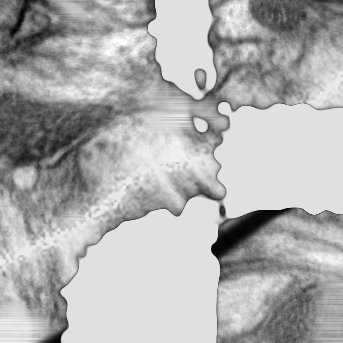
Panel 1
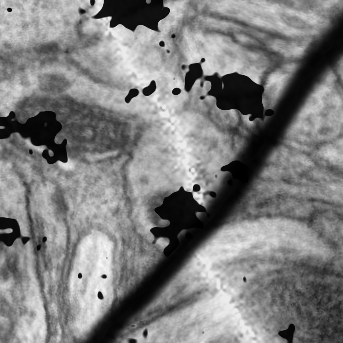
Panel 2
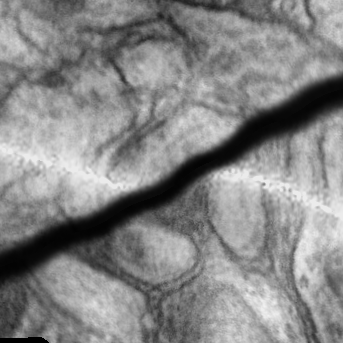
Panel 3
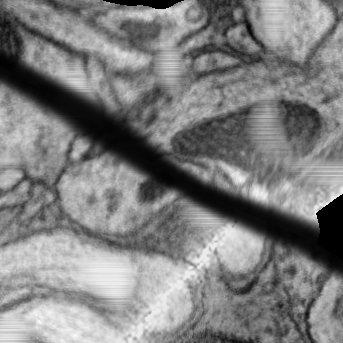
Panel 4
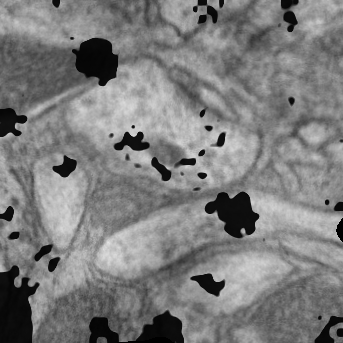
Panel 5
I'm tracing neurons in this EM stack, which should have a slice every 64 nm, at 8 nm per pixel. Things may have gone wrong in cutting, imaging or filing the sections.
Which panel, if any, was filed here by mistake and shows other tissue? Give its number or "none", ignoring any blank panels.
none

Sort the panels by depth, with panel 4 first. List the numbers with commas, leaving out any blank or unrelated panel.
4, 5, 1, 3, 2

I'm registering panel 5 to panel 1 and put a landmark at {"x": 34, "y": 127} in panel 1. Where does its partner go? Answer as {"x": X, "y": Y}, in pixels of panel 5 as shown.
{"x": 19, "y": 80}

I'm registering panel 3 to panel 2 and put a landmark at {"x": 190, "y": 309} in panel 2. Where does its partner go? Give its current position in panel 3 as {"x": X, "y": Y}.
{"x": 95, "y": 275}

